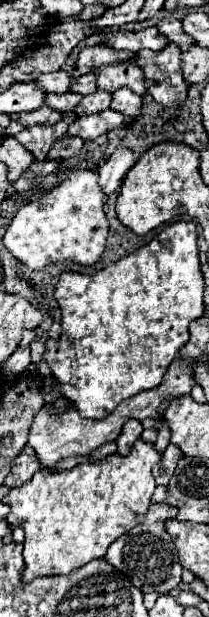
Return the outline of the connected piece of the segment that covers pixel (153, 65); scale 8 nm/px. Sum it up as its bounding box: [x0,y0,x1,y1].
[135,42,189,106]

